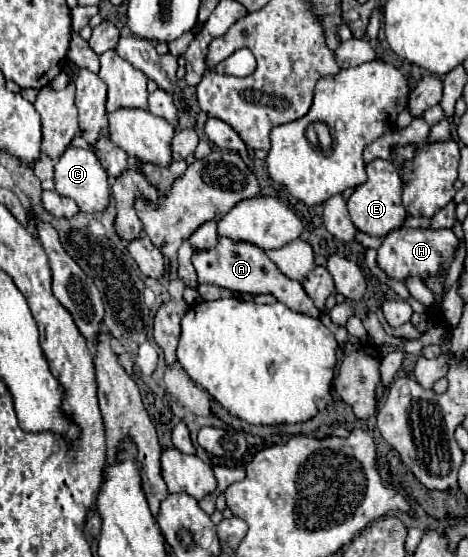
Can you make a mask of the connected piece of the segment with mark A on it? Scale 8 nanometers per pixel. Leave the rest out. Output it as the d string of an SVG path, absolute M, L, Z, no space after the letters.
M218 238L218 244L208 250L194 250L192 264L198 276L198 284L214 284L220 288L228 288L232 292L240 294L272 294L278 302L286 304L294 312L302 312L308 316L318 318L320 312L316 310L314 302L304 292L302 284L290 278L284 278L280 270L276 270L276 264L266 256L266 252L250 242L236 242L232 238Z

